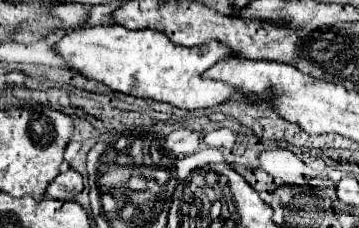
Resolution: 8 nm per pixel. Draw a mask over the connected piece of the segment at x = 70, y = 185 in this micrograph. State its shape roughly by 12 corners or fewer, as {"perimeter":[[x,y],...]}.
{"perimeter":[[61,172],[47,188],[47,196],[73,200],[83,190],[83,176]]}

